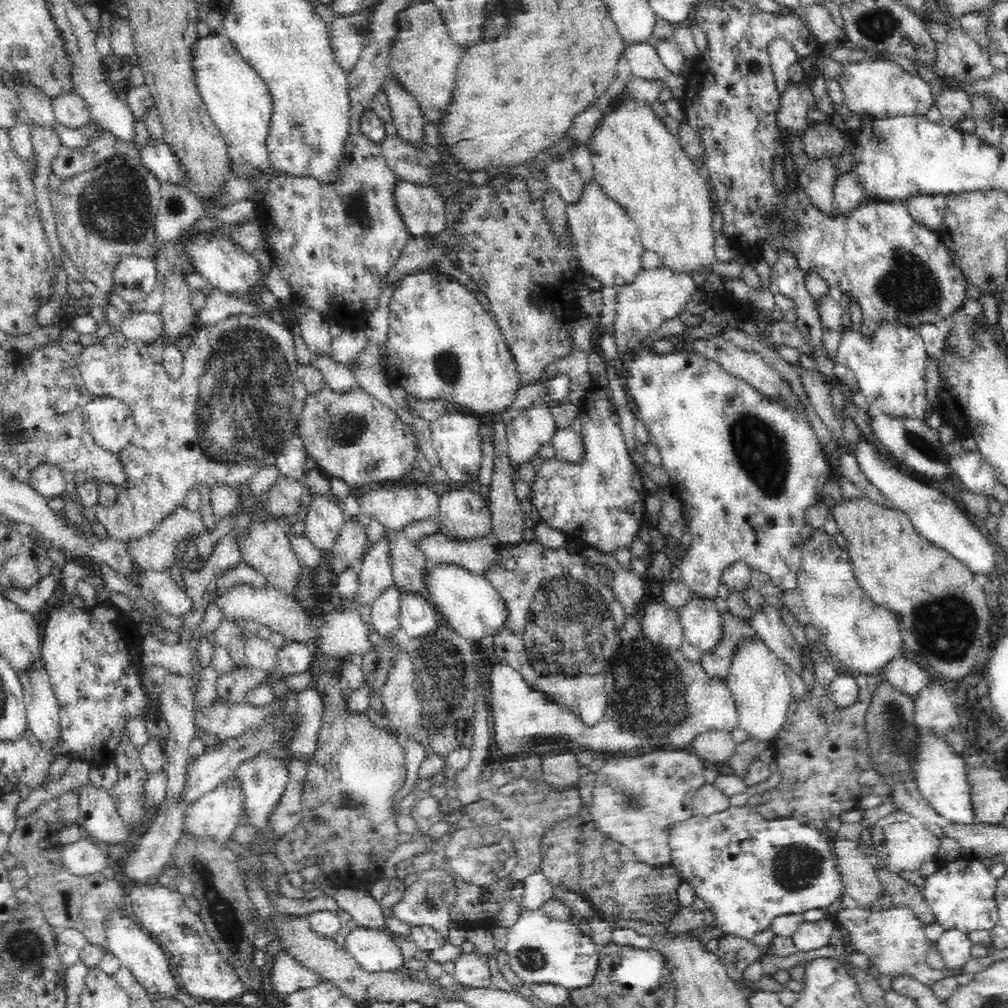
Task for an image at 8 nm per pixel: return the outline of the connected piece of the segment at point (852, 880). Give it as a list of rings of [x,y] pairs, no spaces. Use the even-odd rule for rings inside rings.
[[[836,840],[834,852],[842,875],[845,876],[846,893],[858,901],[860,910],[872,907],[881,897],[882,889],[878,874],[866,860],[860,844],[857,841]]]

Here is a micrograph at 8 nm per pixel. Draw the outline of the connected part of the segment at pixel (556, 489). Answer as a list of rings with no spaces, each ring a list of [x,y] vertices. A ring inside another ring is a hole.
[[[600,387],[587,388],[583,401],[579,404],[579,410],[583,438],[582,458],[574,463],[566,463],[556,458],[544,459],[535,472],[529,499],[537,509],[540,520],[562,531],[570,544],[572,540],[578,540],[600,551],[600,556],[614,555],[618,548],[630,550],[632,542],[637,540],[638,531],[648,518],[644,513],[644,499],[648,491],[642,485],[642,473],[635,466],[624,443],[619,416],[609,393]]]

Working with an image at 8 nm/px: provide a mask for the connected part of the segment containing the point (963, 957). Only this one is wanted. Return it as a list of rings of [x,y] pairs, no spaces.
[[[943,931],[941,937],[934,943],[945,963],[945,972],[957,976],[962,974],[966,962],[972,957],[972,941],[969,936],[958,931]]]

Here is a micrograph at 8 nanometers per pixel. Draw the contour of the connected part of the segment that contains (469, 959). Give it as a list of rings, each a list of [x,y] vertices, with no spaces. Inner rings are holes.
[[[474,950],[470,954],[463,954],[455,961],[452,973],[456,982],[474,988],[488,988],[492,986],[488,960],[484,955]]]

